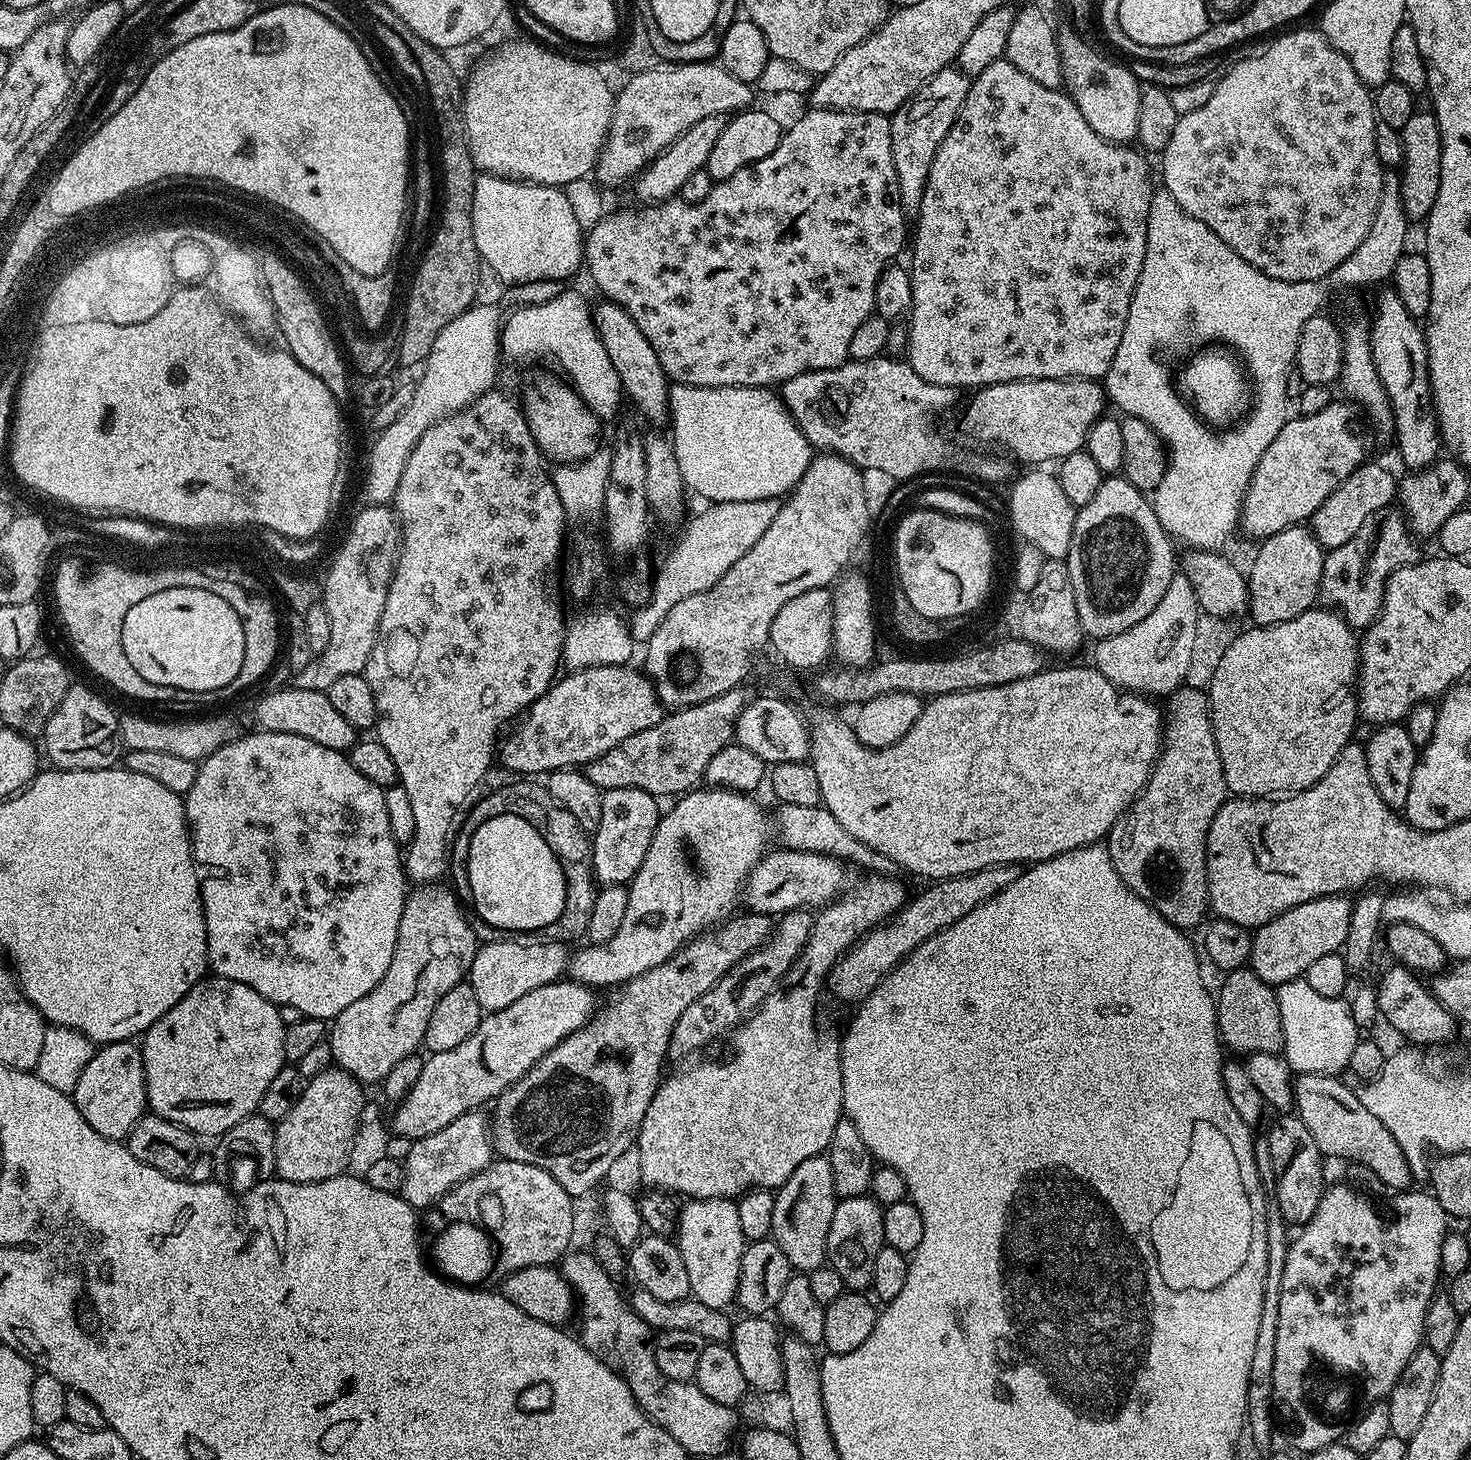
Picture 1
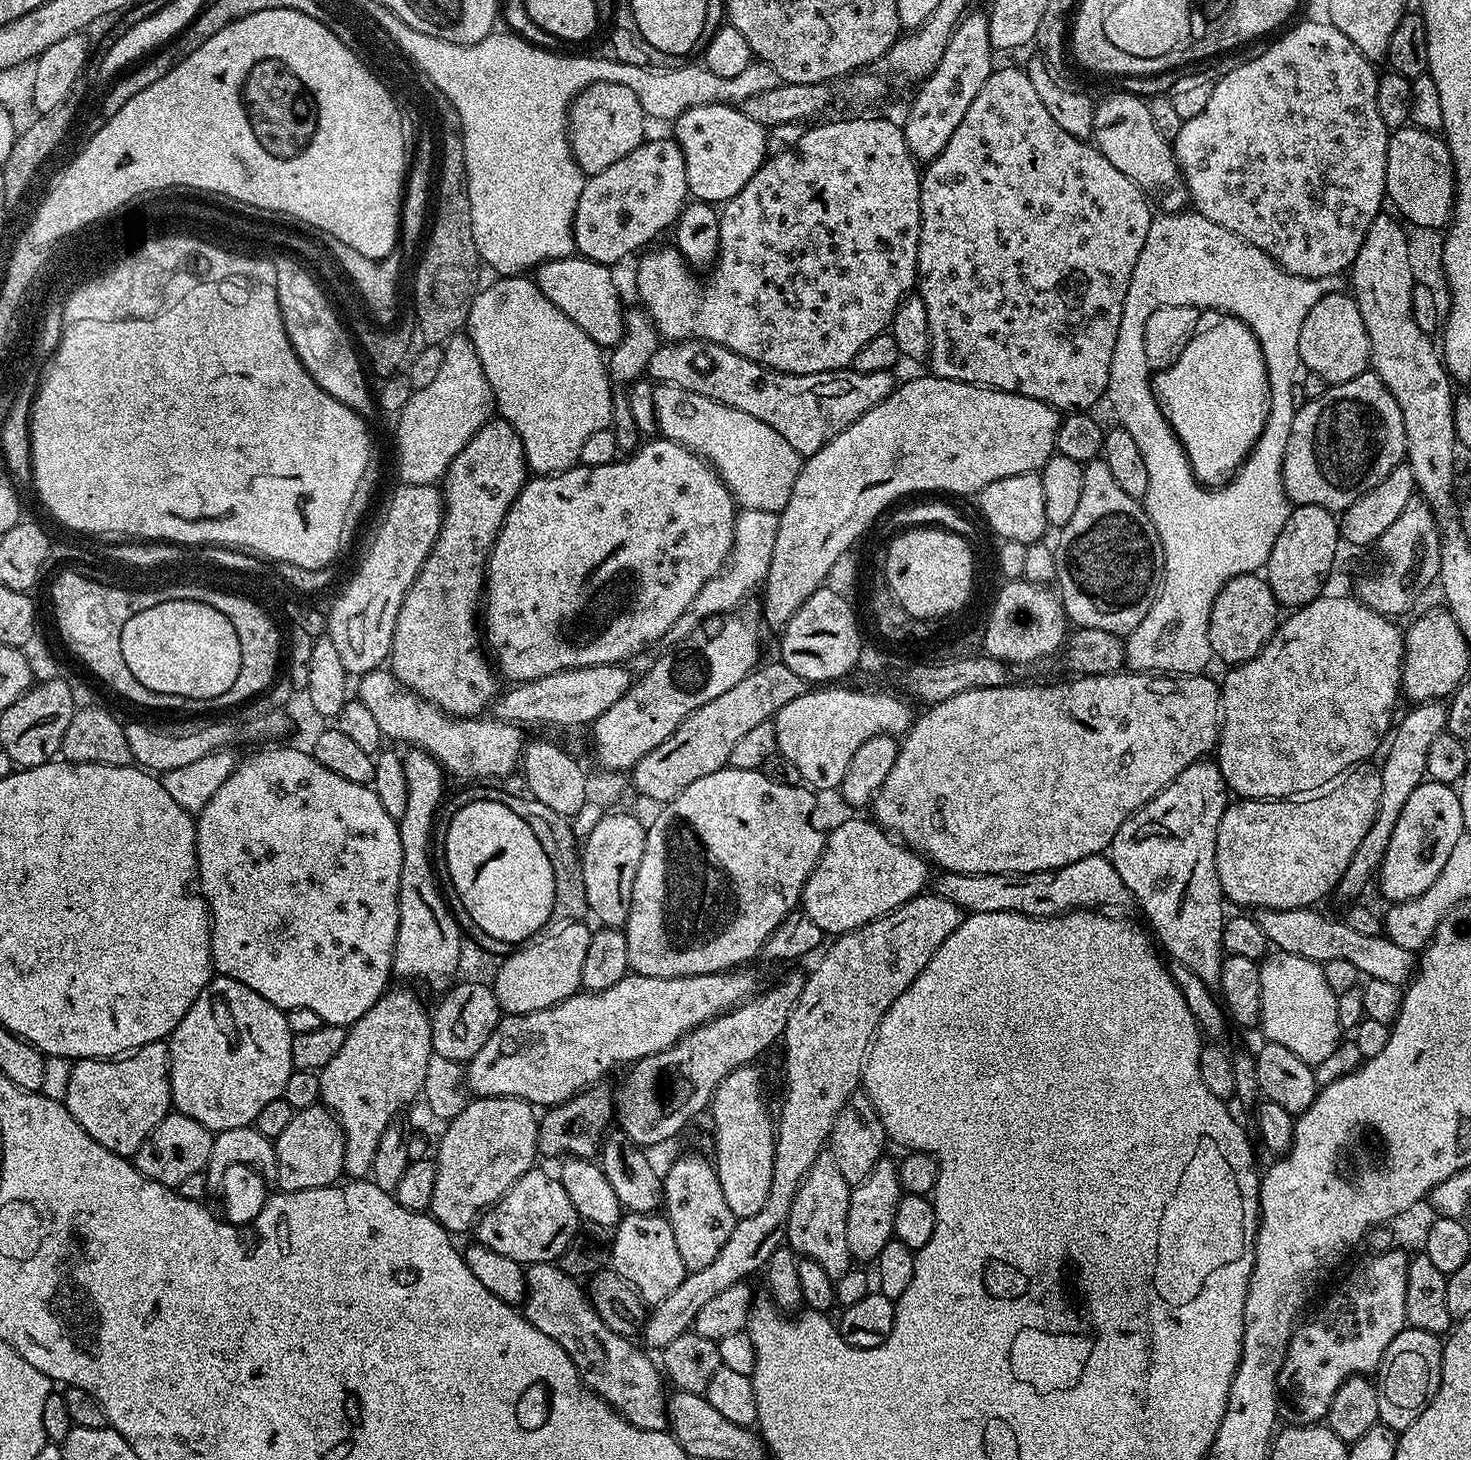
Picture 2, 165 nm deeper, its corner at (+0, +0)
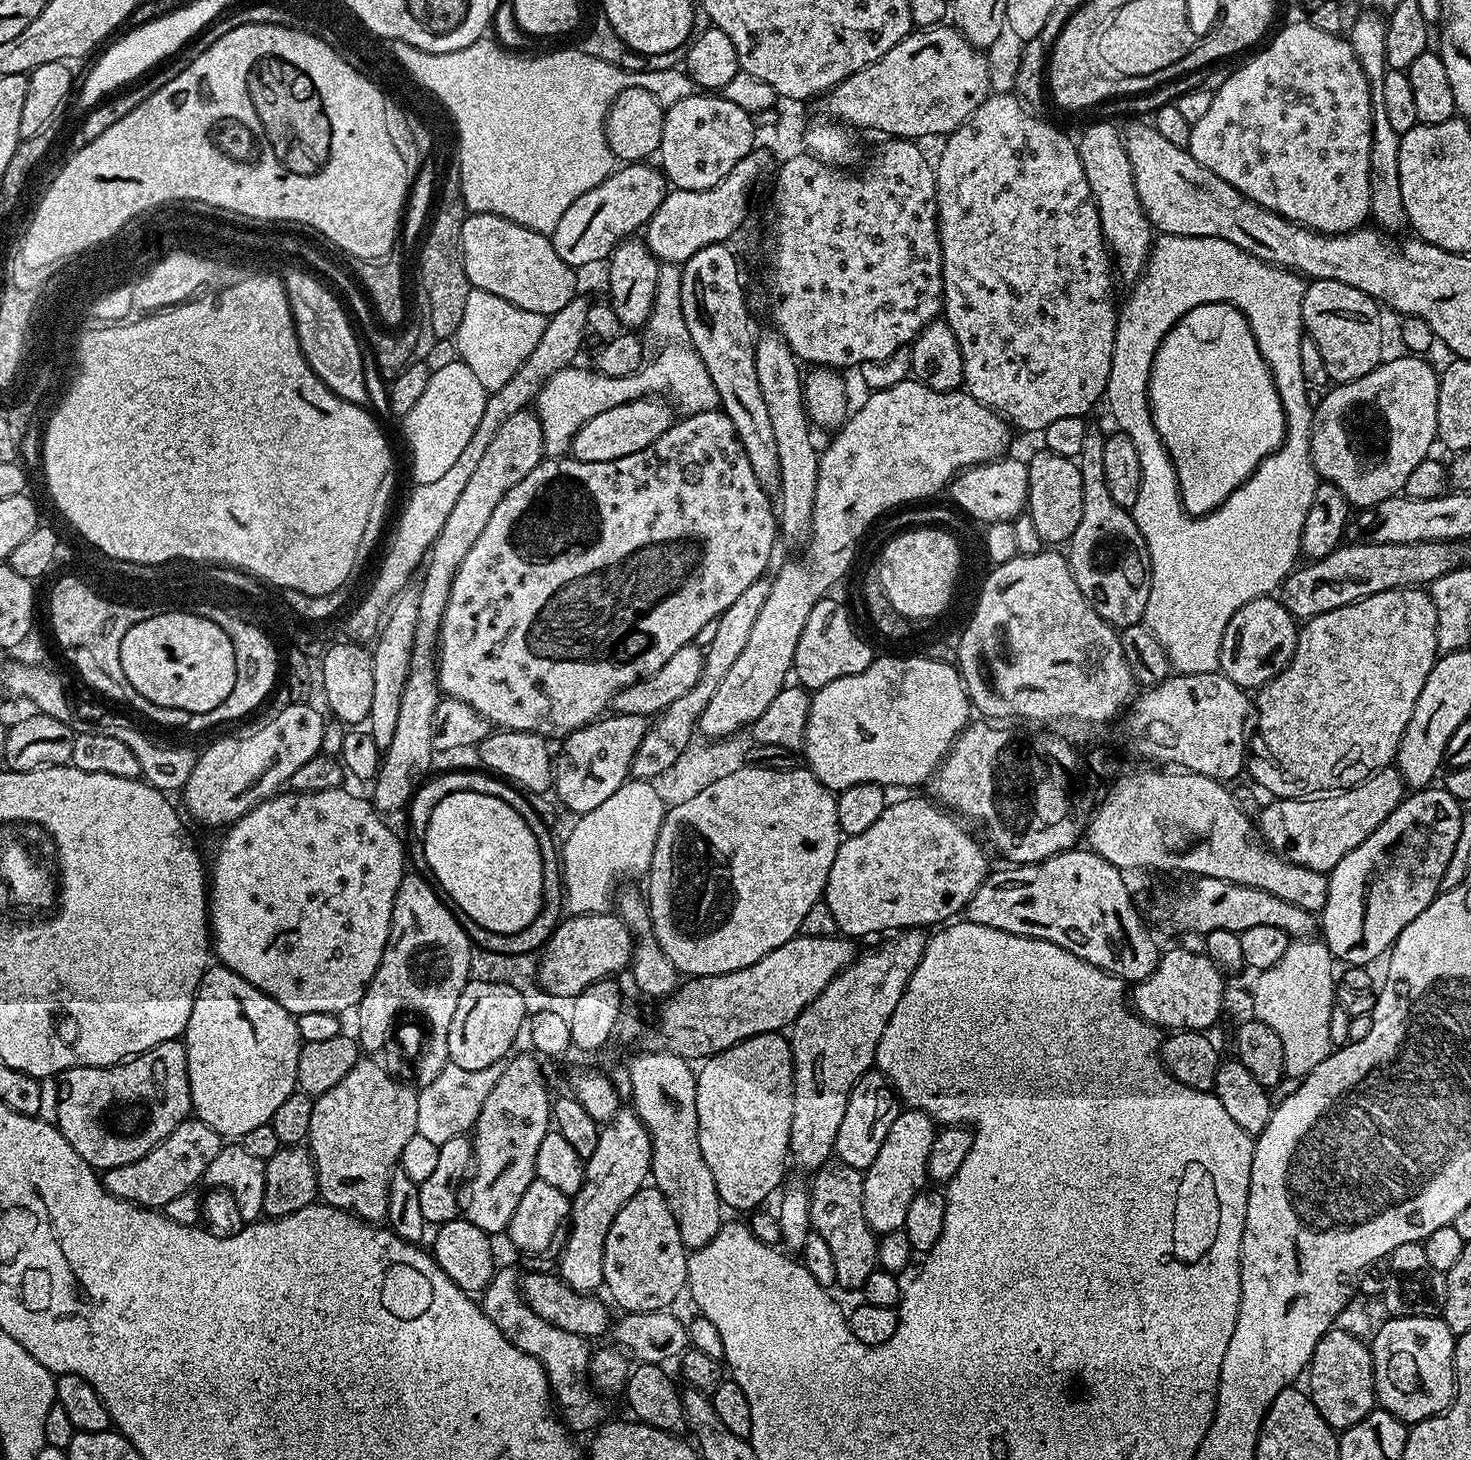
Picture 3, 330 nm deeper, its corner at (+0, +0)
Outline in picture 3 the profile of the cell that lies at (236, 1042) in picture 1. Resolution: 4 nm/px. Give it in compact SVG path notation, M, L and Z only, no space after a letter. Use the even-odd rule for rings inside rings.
M223 966L209 967L200 980L194 998L194 1006L190 1010L190 1022L186 1022L182 1037L186 1050L186 1066L190 1078L190 1098L192 1099L192 1112L195 1119L206 1122L206 1126L210 1126L222 1138L239 1138L246 1135L249 1130L254 1130L258 1126L269 1123L274 1110L278 1110L278 1106L282 1106L282 1102L286 1102L286 1098L290 1098L290 1094L297 1091L298 1054L302 1041L296 1019L297 1017L293 1016L292 1013L286 1011L282 1006L278 1006L278 1002L274 1002L274 998L270 998L266 994L262 994L262 990L250 986L250 982L246 982L246 978L234 974L230 969Z

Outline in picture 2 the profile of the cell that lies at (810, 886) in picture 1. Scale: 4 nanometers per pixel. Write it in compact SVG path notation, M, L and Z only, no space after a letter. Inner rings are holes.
M844 820L827 833L824 853L800 894L804 913L832 938L885 916L925 891L929 861L868 820Z

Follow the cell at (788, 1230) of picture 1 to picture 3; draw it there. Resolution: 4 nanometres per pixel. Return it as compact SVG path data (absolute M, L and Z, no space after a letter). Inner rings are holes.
M835 1158L816 1169L810 1180L812 1231L817 1232L826 1241L826 1246L830 1246L830 1254L834 1254L836 1284L839 1287L856 1290L863 1289L866 1278L870 1278L870 1274L878 1268L876 1262L878 1236L866 1222L866 1214L862 1214L863 1185L864 1174L861 1169L846 1166Z

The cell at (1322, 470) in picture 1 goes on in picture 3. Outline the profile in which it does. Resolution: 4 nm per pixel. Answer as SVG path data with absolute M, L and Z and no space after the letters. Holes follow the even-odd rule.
M1399 354L1393 360L1385 359L1374 370L1370 370L1370 374L1366 374L1362 378L1352 380L1349 384L1336 384L1329 387L1324 393L1322 402L1315 405L1312 414L1312 445L1310 446L1310 454L1312 455L1312 465L1316 471L1317 477L1325 484L1333 484L1345 495L1349 505L1360 508L1375 509L1376 505L1381 504L1384 500L1389 500L1391 496L1403 493L1404 483L1410 478L1410 474L1414 471L1414 466L1418 466L1418 462L1429 459L1432 443L1437 443L1436 427L1438 426L1438 386L1440 378L1437 369L1432 369L1427 364L1425 357L1420 354Z

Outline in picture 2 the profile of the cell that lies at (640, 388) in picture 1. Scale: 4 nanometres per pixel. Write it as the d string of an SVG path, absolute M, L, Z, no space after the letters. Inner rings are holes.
M579 254L548 260L534 272L534 281L541 294L584 330L600 350L611 350L620 341L624 329L626 308L620 305L612 272L609 265L586 260Z

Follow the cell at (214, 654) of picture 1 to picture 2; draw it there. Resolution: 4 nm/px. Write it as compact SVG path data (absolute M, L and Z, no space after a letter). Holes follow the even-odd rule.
M186 600L164 604L164 608L152 606L144 610L144 616L136 616L124 628L124 656L128 656L132 672L144 684L188 699L210 699L226 694L234 686L242 662L238 634L234 634L230 618L222 610L214 610L214 606Z

